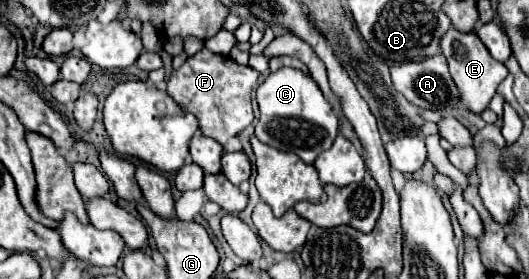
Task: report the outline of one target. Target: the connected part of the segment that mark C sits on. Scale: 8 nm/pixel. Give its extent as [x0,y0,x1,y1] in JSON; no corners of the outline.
[256,67,338,163]

